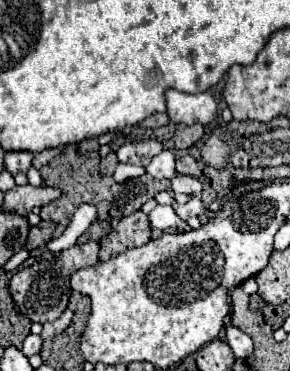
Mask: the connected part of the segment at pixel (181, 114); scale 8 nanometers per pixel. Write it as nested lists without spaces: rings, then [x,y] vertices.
[[[168,90],[166,92],[166,100],[168,100],[168,114],[172,118],[174,124],[210,124],[216,116],[216,100],[208,94],[184,94],[178,90]]]

